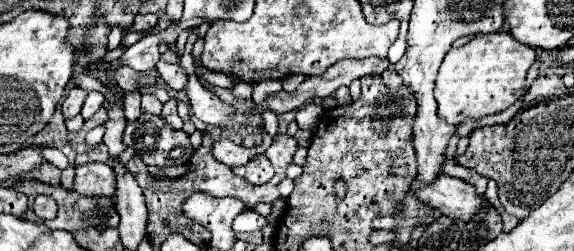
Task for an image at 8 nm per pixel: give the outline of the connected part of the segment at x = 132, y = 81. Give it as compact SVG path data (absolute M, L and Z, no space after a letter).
M121 66L121 68L115 72L115 78L117 78L119 86L121 86L125 92L133 92L133 90L139 90L141 84L155 84L157 72L135 72L135 70L129 68L129 66Z

